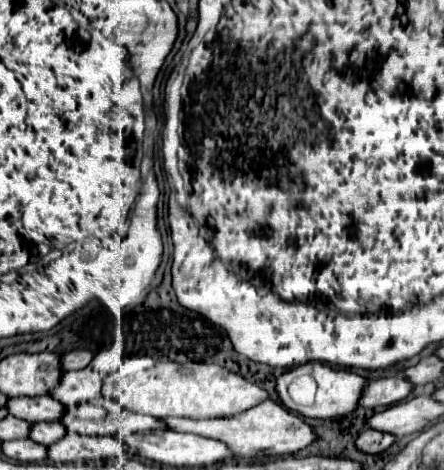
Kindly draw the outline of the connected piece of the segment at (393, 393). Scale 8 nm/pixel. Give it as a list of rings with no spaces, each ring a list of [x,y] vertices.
[[[398,373],[394,377],[372,381],[366,387],[360,403],[364,407],[370,407],[370,409],[388,407],[388,405],[394,405],[398,401],[404,401],[412,391],[414,391],[414,385],[402,373]]]

